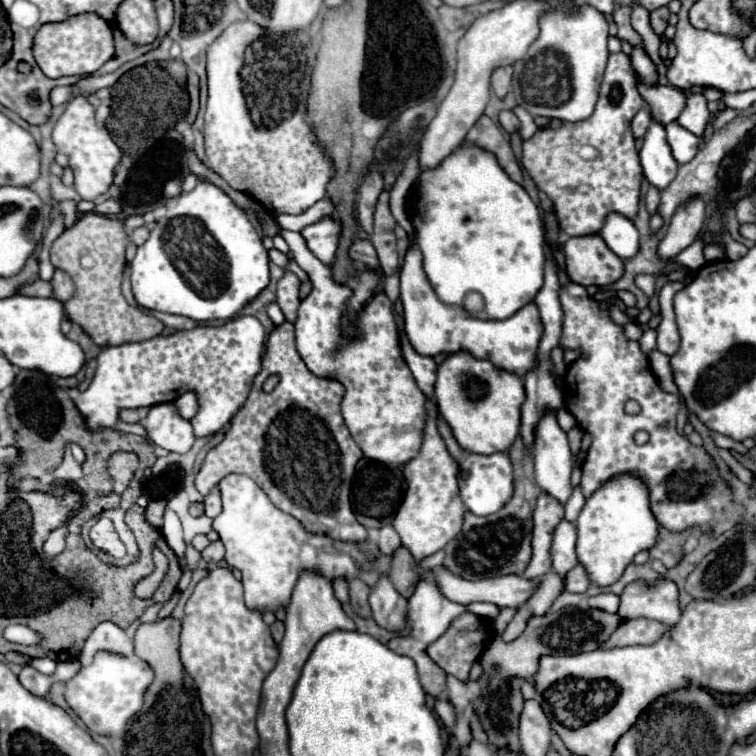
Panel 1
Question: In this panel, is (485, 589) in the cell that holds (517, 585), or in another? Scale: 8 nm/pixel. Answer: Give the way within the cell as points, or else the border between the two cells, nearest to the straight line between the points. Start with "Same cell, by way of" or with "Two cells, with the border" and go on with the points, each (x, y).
Same cell, by way of (501, 586)

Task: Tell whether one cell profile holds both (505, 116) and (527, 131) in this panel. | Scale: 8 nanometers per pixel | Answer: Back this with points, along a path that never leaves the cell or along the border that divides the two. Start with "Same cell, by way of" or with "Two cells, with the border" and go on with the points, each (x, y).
Two cells, with the border (512, 110), (517, 115), (517, 118), (519, 118), (519, 120), (521, 121), (521, 127), (519, 131)

